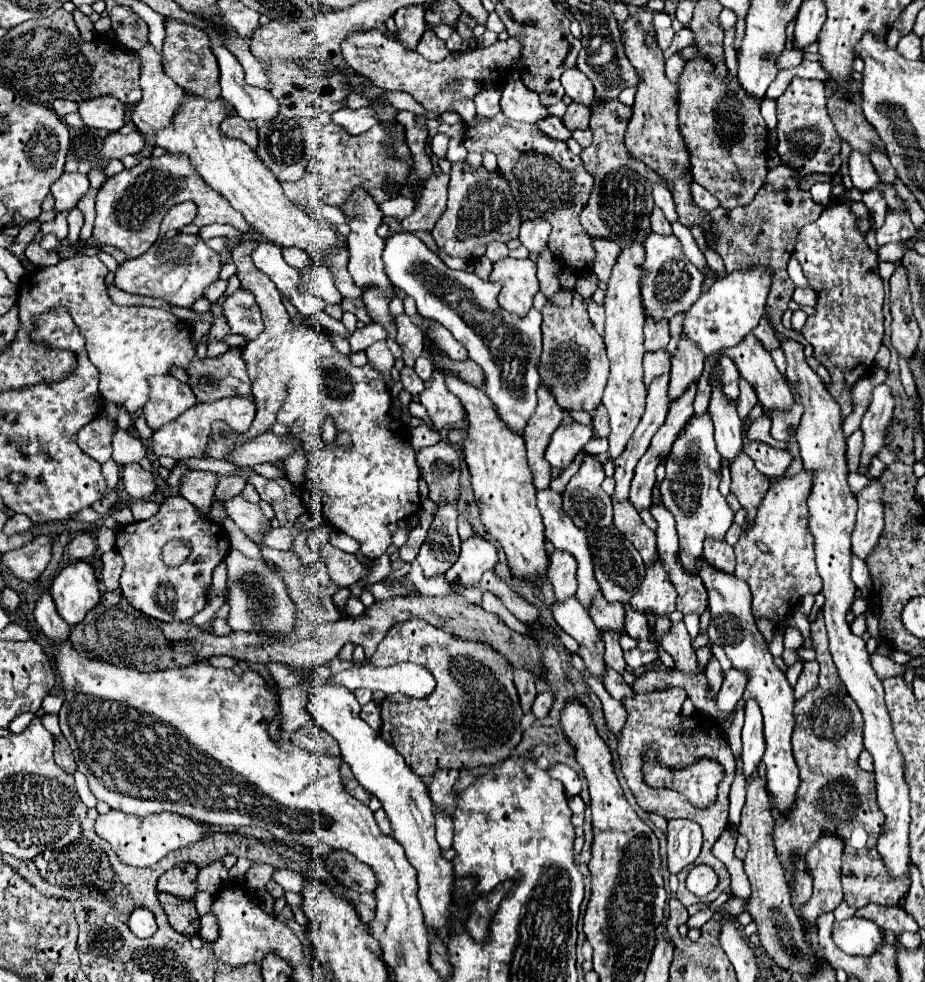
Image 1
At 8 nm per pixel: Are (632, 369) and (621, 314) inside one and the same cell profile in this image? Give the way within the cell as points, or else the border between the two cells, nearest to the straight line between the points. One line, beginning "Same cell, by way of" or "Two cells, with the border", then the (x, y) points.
Same cell, by way of (628, 342)

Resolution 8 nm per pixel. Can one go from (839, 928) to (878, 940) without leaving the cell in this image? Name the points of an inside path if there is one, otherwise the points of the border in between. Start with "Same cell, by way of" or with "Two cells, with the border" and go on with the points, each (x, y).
Same cell, by way of (868, 934)

